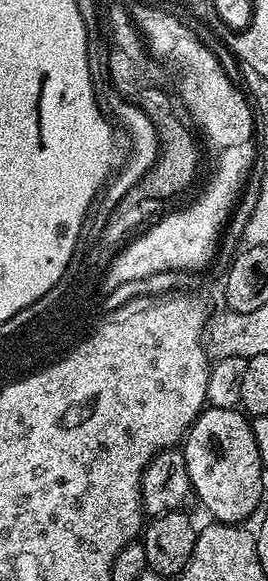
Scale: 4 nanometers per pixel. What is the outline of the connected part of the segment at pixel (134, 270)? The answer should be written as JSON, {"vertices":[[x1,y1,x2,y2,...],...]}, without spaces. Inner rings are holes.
{"vertices":[[218,167,210,175,202,195,178,211,164,216,156,226,139,234,110,263,100,285,105,292,124,285,150,279,168,270,201,270,212,257,220,231,227,221,236,197,247,180,250,170,246,167]]}

